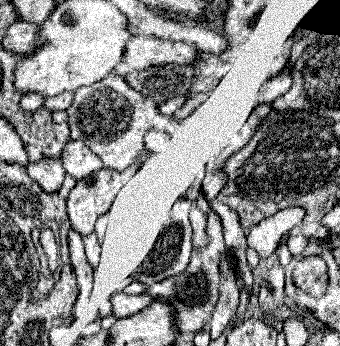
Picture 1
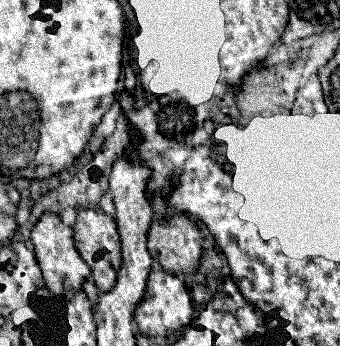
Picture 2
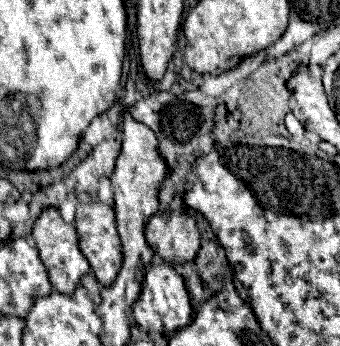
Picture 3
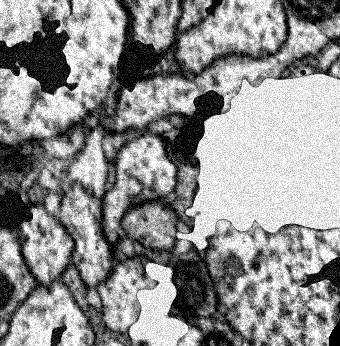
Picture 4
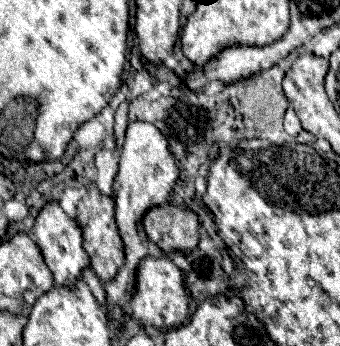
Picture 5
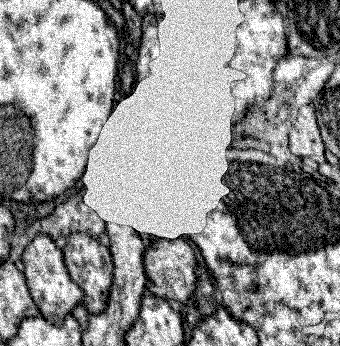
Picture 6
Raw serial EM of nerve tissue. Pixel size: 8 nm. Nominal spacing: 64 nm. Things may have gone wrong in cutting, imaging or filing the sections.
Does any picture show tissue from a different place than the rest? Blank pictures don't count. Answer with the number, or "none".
1

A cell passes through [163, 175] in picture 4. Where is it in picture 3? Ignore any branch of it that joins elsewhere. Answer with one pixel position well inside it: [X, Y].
[140, 174]

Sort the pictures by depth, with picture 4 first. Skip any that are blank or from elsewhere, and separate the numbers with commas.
4, 5, 3, 2, 6

